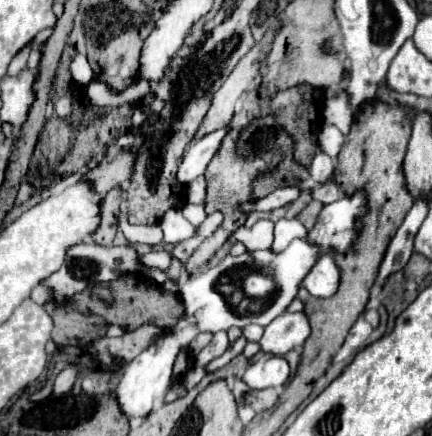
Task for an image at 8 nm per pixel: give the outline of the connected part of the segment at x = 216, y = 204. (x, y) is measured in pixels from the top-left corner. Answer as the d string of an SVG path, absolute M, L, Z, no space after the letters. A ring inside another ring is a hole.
M220 148L218 154L212 158L212 162L208 164L208 170L206 170L206 182L208 182L208 196L206 196L206 202L210 208L216 208L224 214L224 222L220 224L220 228L210 236L206 238L198 248L196 252L192 254L192 258L186 262L186 270L194 270L202 264L206 264L214 252L246 222L246 212L238 210L240 204L244 202L256 202L256 198L252 196L252 182L254 178L260 174L260 172L272 172L278 162L280 162L282 154L276 152L276 154L262 154L262 156L256 156L256 158L244 158L244 156L238 156L236 148Z

